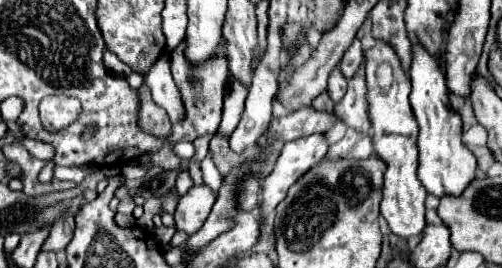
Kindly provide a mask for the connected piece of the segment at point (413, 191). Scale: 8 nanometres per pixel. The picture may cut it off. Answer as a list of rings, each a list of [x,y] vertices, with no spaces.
[[[377,40],[375,48],[365,52],[365,66],[367,66],[367,88],[369,88],[367,100],[373,126],[371,132],[375,142],[375,154],[387,162],[381,216],[387,220],[393,234],[401,238],[421,236],[427,224],[425,222],[427,192],[417,178],[417,122],[409,106],[411,82],[409,76],[403,72],[399,58],[385,42]]]

